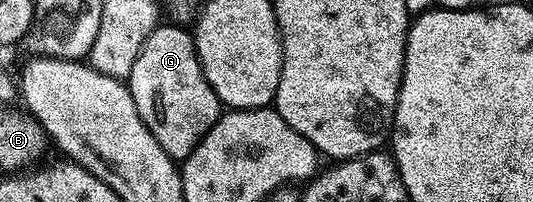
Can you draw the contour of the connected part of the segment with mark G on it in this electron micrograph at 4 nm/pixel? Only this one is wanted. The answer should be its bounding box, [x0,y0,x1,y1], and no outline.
[127,24,223,163]

